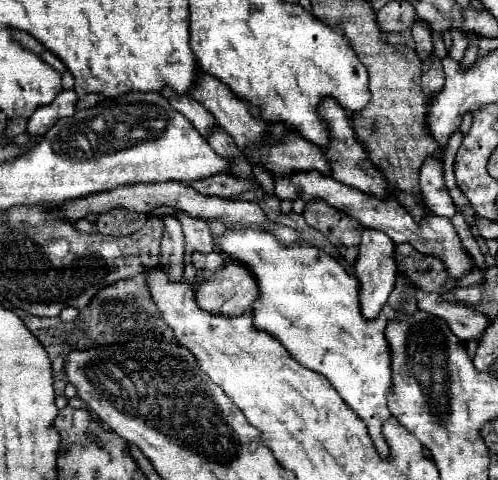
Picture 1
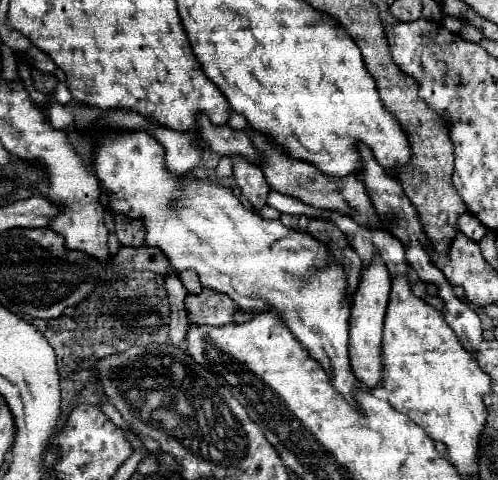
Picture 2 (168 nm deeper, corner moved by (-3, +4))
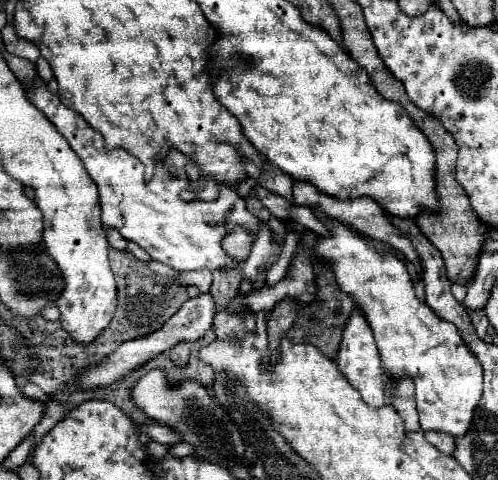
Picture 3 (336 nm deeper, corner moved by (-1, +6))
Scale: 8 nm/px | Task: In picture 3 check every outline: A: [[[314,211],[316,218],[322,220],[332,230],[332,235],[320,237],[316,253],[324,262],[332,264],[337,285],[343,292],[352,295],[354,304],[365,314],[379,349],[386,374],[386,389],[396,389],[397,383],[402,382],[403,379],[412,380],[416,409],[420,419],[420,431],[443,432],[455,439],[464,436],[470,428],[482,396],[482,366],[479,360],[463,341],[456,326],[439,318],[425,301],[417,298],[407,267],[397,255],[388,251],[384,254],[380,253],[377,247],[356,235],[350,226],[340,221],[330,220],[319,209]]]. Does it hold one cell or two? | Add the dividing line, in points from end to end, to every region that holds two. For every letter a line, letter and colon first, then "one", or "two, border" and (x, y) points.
A: one

